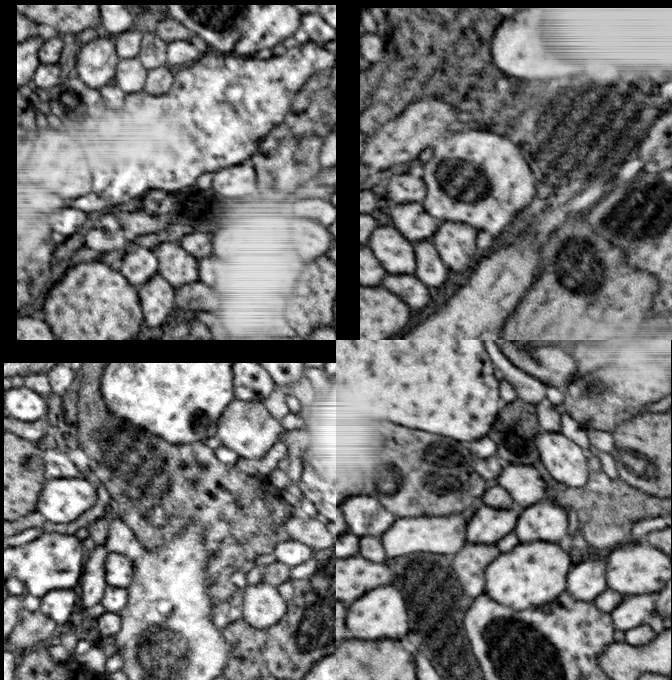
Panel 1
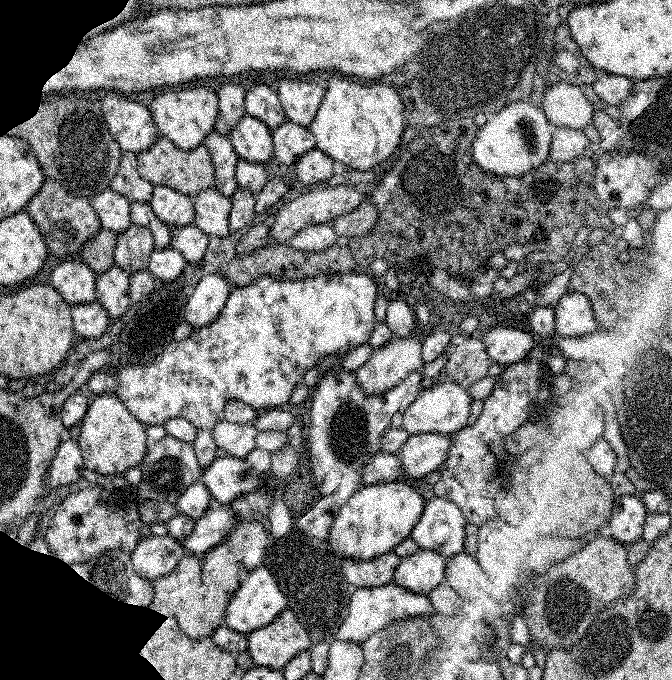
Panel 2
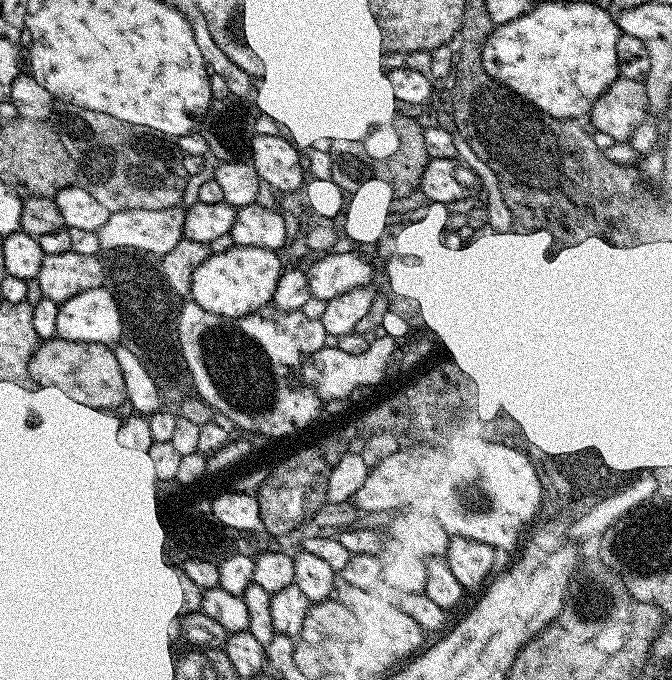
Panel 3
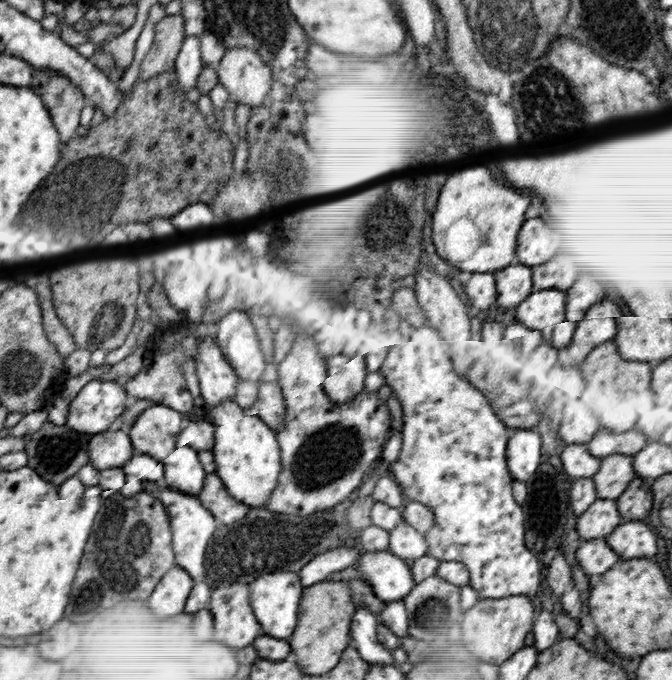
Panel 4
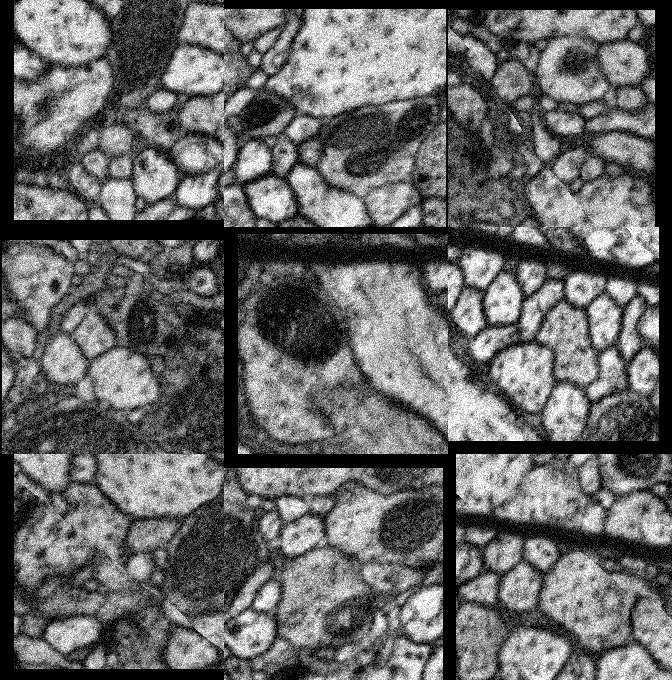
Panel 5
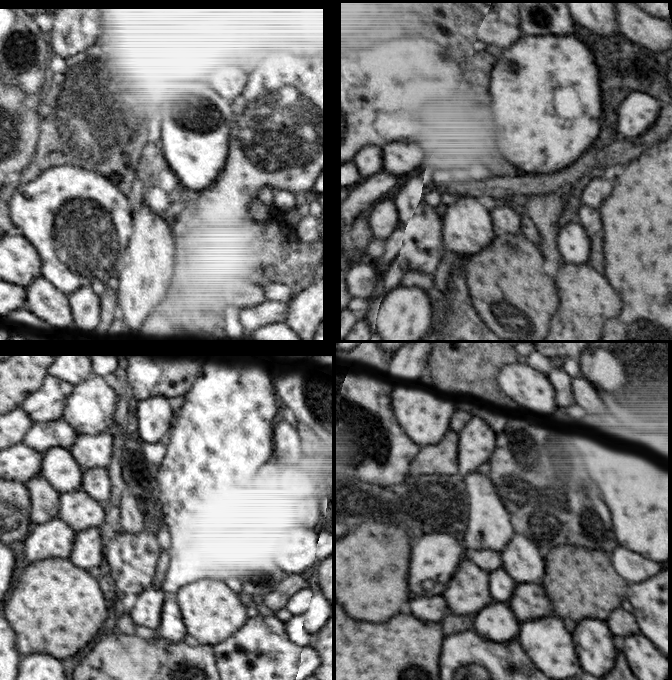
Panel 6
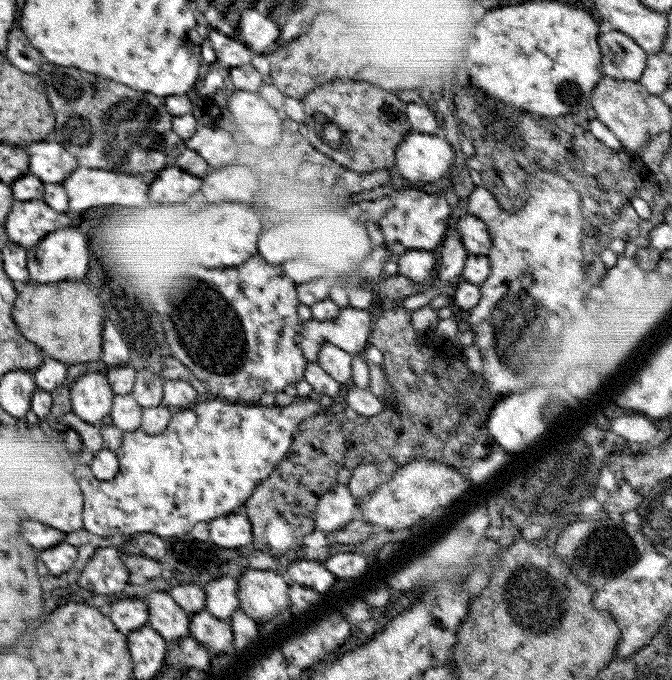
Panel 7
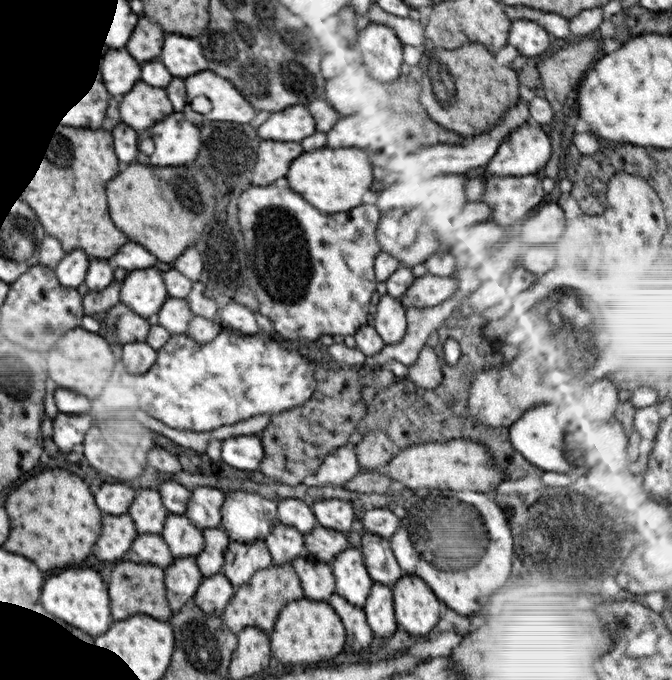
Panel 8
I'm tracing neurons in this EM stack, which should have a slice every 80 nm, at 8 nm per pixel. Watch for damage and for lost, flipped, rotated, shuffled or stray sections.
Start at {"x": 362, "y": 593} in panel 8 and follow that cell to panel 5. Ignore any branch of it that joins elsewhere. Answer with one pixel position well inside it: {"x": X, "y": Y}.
{"x": 502, "y": 302}

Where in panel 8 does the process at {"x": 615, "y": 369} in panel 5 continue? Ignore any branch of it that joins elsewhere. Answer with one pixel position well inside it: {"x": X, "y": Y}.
{"x": 213, "y": 596}

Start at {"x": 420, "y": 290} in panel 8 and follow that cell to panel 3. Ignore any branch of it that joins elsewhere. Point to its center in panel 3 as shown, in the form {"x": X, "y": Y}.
{"x": 332, "y": 373}

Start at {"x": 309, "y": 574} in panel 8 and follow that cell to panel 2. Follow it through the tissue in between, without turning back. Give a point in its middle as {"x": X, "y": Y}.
{"x": 225, "y": 157}

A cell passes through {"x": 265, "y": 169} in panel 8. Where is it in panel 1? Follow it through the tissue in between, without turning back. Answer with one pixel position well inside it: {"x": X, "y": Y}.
{"x": 472, "y": 560}

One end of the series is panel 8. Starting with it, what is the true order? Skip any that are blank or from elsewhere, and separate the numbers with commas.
8, 6, 7, 1, 3, 4, 2, 5

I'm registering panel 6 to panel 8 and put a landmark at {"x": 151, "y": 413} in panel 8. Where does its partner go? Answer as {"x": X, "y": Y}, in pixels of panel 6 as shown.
{"x": 174, "y": 527}

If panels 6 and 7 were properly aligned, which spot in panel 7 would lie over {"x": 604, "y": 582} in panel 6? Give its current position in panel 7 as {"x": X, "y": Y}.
{"x": 13, "y": 82}

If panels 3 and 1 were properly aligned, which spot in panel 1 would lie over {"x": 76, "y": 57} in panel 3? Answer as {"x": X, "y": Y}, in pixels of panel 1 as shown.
{"x": 366, "y": 370}

